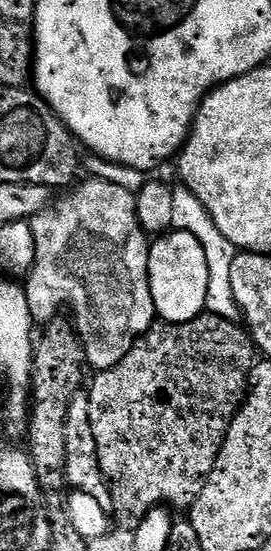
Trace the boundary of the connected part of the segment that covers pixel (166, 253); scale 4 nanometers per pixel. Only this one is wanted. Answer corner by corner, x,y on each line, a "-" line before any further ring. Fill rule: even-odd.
169,231
157,236
148,251
150,295
154,299
156,316
161,322
173,325
186,323
205,312
208,271
202,243
186,232

